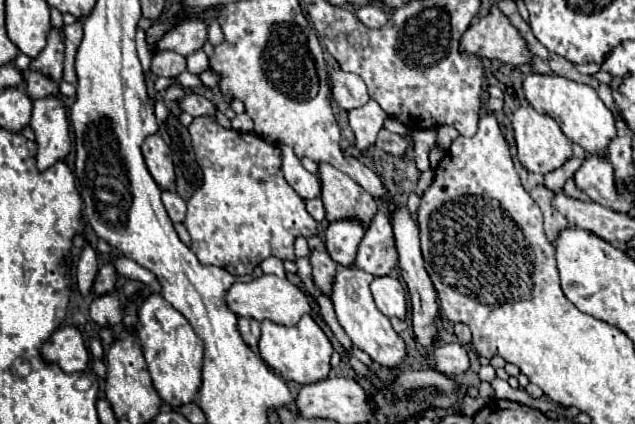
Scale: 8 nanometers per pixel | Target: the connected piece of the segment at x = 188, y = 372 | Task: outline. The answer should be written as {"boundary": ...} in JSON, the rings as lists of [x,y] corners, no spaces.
{"boundary":[[[151,293],[143,299],[139,307],[139,323],[135,331],[143,347],[143,355],[159,397],[171,407],[193,401],[201,387],[203,345],[191,329],[189,321],[185,321],[185,317],[163,299],[163,295]]]}

